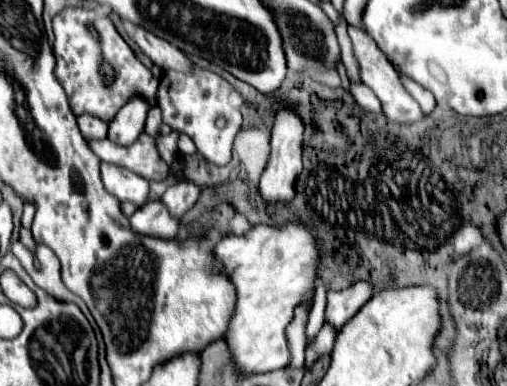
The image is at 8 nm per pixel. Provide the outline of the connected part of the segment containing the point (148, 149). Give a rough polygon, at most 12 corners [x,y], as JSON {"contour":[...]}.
{"contour":[[147,132],[129,148],[93,140],[103,162],[147,180],[167,180],[169,166]]}

